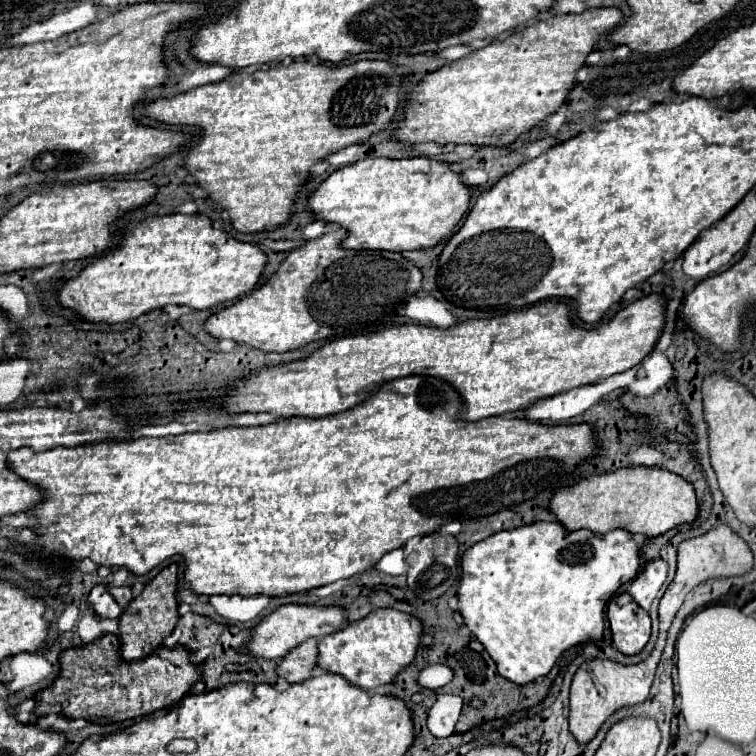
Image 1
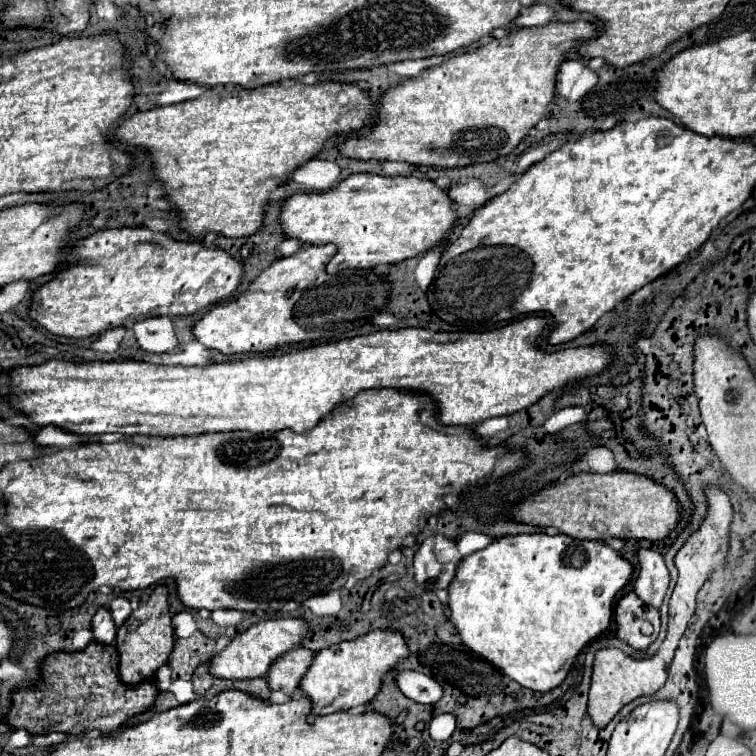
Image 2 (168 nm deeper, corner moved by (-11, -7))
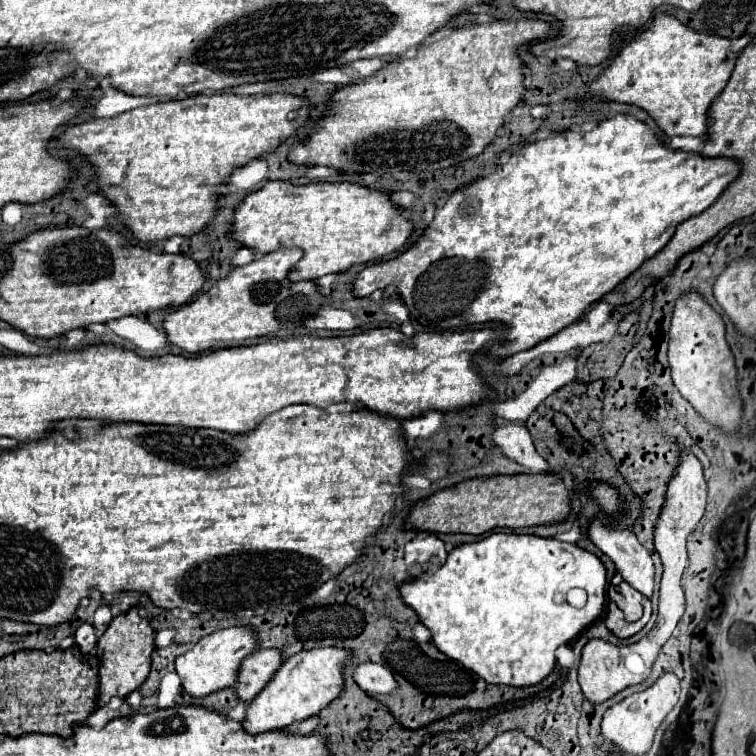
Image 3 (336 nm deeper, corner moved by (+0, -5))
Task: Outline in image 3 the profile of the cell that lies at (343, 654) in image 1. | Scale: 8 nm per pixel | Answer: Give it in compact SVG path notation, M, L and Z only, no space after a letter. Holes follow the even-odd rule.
M319 647L295 653L289 657L267 687L251 701L251 707L243 719L243 725L249 733L267 733L273 729L287 727L295 721L303 721L311 715L317 715L331 701L335 701L345 689L343 683L343 663L353 657L351 649L337 647Z

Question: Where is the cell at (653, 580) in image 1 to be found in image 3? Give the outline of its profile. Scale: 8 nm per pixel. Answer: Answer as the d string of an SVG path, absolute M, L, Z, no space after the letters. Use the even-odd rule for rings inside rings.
M595 521L589 529L589 539L615 563L617 571L633 589L651 599L655 575L653 559L629 529L603 527Z

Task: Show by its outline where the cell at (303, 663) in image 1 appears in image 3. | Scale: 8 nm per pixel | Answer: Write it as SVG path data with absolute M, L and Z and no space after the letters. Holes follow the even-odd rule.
M257 649L251 653L239 669L237 679L237 695L243 701L253 701L257 693L263 691L269 679L279 671L279 665L283 665L283 655L279 649Z

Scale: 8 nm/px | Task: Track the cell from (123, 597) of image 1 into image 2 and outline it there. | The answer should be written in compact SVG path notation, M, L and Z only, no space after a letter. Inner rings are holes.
M116 597L116 599L112 599L112 603L110 603L110 613L112 613L114 623L120 627L120 625L128 619L128 615L132 613L130 601L124 599L124 597Z

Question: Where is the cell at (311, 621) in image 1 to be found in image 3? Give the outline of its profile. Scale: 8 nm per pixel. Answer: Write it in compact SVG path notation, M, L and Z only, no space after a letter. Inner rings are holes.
M227 627L219 629L201 641L197 641L187 653L177 657L175 671L179 673L183 681L183 689L191 693L193 697L203 697L213 691L231 687L237 681L237 671L241 667L241 661L259 649L259 639L253 627Z

